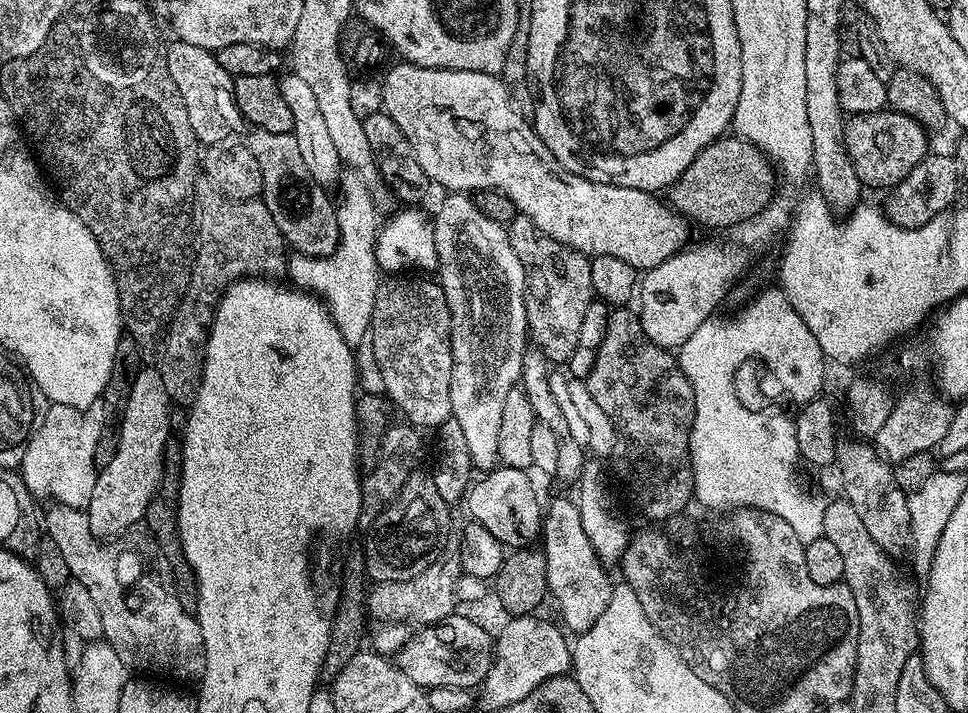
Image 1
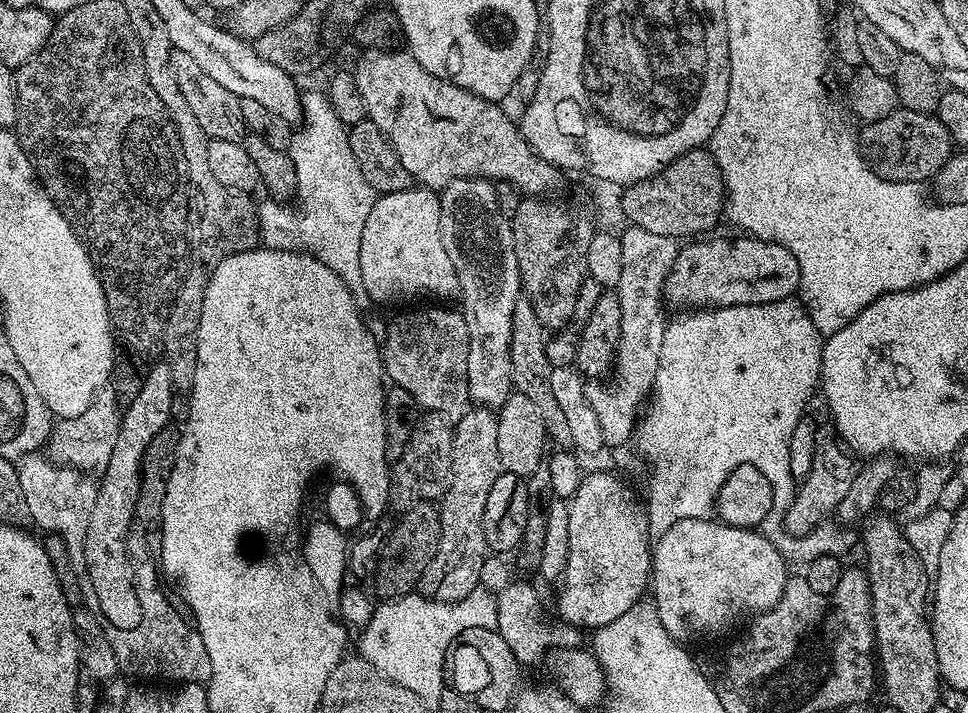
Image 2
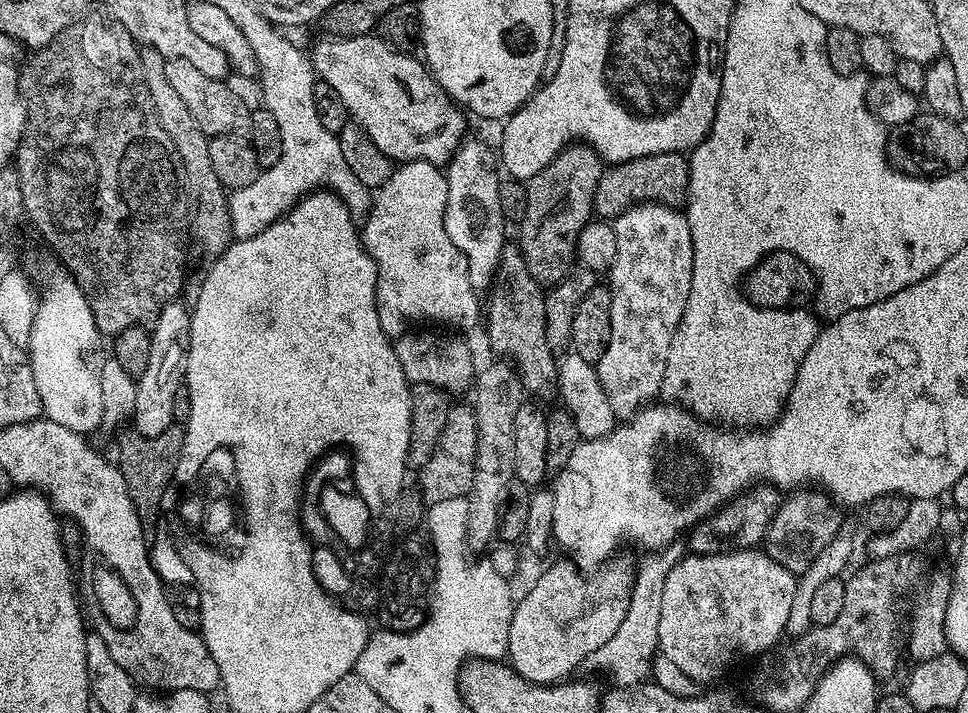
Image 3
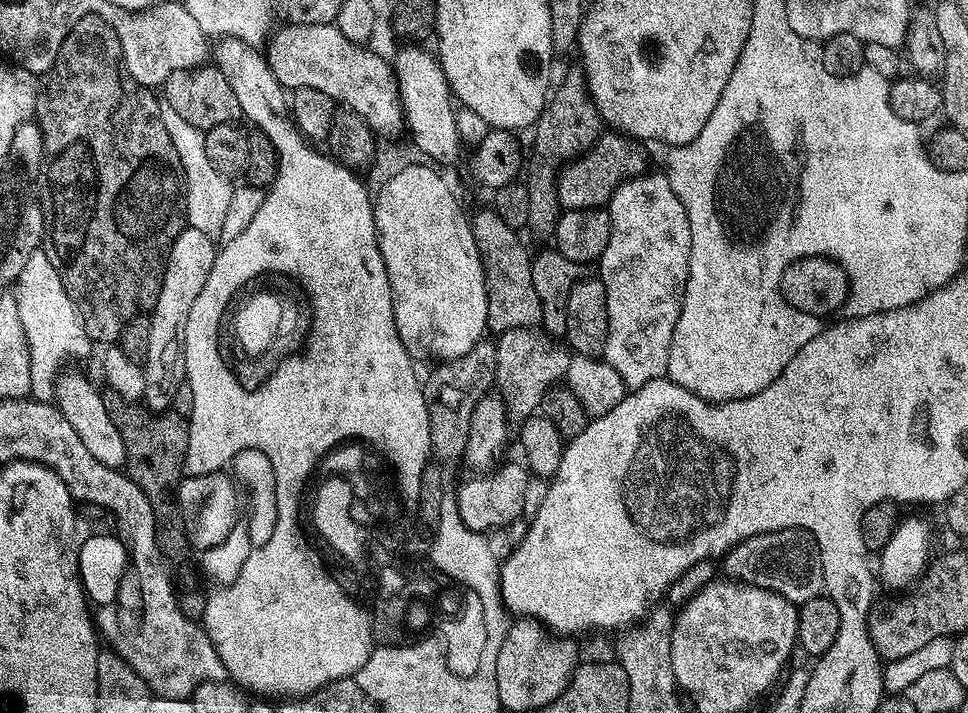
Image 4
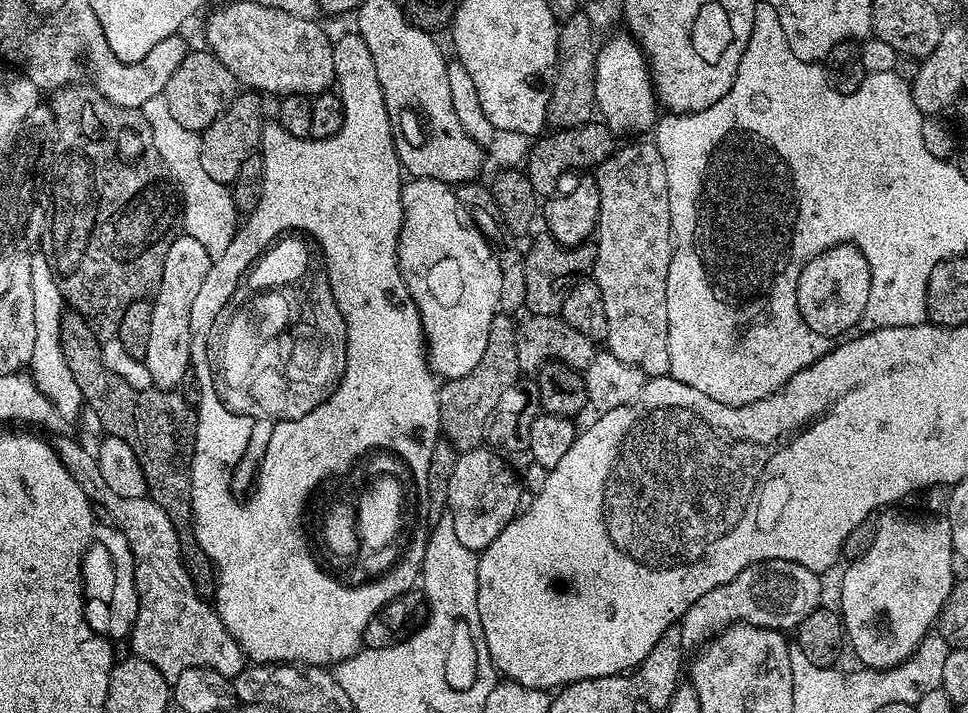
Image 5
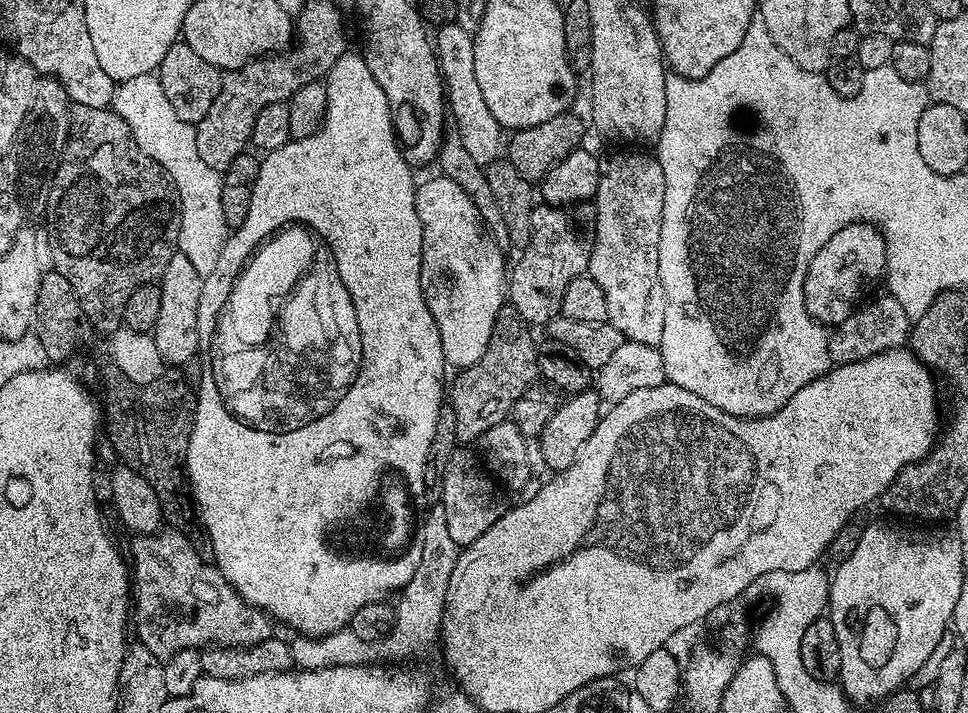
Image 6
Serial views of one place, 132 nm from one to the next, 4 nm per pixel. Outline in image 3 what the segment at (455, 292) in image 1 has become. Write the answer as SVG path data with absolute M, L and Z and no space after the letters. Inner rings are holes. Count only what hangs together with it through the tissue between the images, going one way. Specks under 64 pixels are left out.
M465 139L460 149L452 155L446 165L448 189L446 190L446 210L444 225L446 234L450 234L450 242L458 246L458 250L466 258L470 270L470 282L477 290L492 287L492 279L496 276L496 267L506 243L504 227L506 221L502 214L502 205L498 203L498 190L502 179L501 173L495 172L498 156L484 140Z

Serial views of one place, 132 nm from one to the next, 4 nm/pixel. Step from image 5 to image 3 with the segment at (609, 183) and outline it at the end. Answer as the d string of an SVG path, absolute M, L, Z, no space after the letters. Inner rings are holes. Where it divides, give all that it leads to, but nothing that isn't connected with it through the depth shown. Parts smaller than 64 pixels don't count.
M636 204L630 210L626 210L621 216L611 221L614 230L614 239L618 245L618 254L614 258L612 267L606 273L606 283L612 289L610 294L610 338L602 358L596 361L596 373L602 382L602 390L606 390L606 398L610 400L610 410L614 410L617 421L627 422L645 407L649 402L655 401L661 395L660 387L666 374L666 358L670 358L670 342L672 335L678 330L682 322L682 314L686 310L686 302L690 298L690 278L694 270L694 246L690 238L690 226L688 217L679 207L670 204Z

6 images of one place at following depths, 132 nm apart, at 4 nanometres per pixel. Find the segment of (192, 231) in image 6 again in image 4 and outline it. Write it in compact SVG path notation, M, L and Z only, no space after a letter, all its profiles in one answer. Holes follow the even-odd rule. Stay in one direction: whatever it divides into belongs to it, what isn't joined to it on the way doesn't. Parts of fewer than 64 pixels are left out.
M163 98L159 99L159 112L162 114L162 124L174 144L180 162L184 181L184 209L187 225L200 230L207 236L219 237L234 192L233 181L231 177L217 170L207 157L203 129L191 126L184 118L179 117L170 102L166 102Z

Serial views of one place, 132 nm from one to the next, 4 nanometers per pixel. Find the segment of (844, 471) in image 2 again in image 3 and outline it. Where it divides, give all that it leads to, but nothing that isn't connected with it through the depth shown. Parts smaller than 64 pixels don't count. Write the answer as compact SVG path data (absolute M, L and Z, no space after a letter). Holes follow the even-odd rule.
M798 490L781 503L776 516L769 526L766 537L766 551L774 562L786 566L786 570L801 574L806 571L814 558L822 554L827 544L842 525L842 519L836 511L837 505L823 491Z

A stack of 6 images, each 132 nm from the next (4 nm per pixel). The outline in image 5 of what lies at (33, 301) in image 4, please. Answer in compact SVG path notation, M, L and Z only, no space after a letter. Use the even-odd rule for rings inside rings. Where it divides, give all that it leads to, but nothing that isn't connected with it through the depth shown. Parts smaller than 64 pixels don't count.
M42 251L31 253L28 261L31 266L31 282L34 295L35 340L31 354L30 375L40 393L51 402L57 417L62 421L72 420L85 407L86 401L82 390L78 390L78 382L74 382L74 374L70 374L70 366L66 366L65 354L61 346L61 318L66 311L64 297L58 290L56 276L53 274L49 255Z

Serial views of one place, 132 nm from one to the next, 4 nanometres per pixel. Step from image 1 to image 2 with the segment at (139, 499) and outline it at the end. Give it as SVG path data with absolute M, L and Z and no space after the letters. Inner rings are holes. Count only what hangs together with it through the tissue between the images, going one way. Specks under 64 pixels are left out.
M159 366L147 373L142 382L142 390L138 390L138 398L130 402L123 409L118 430L118 442L114 442L114 454L110 454L110 462L106 470L99 477L96 489L94 510L90 514L90 522L86 526L86 542L84 543L84 573L88 576L87 587L90 596L96 599L95 611L102 617L103 623L110 628L132 628L141 619L140 608L137 607L133 593L133 584L130 583L130 560L128 561L128 531L134 528L138 490L140 489L140 471L142 470L142 454L146 454L146 446L150 446L154 434L158 430L169 427L168 415L172 412L172 379L167 367Z

